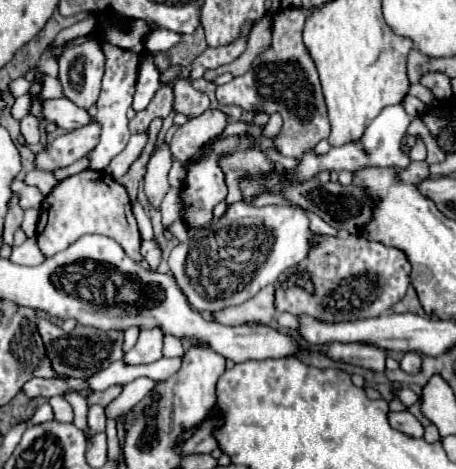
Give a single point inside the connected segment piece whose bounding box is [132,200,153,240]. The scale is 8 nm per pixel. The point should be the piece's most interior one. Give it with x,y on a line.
143,220

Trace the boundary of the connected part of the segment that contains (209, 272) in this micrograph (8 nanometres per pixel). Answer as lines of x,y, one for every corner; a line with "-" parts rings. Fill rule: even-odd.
235,202
227,208
227,212
211,222
207,228
191,228
189,238
181,240
169,254
169,268
187,296
189,304
203,312
213,314
217,310
243,304
245,300
253,298
261,288
275,282
281,272
291,266
297,266
311,250
313,232
309,230
309,218
303,208
299,206
247,206
245,202

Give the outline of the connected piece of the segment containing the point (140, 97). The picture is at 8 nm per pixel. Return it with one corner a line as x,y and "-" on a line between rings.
143,52
141,62
139,62
137,88
135,88
135,96
133,96
133,104
131,104
133,110
135,112
145,110
159,86
161,86
161,82
159,82
159,72
153,68
153,54

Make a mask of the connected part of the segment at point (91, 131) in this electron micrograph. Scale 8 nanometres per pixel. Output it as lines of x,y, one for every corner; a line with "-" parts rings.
91,122
89,126
57,136
47,148
35,154
35,168
55,172
57,168
65,168
77,162
79,158
85,158
97,146
99,132
99,124

